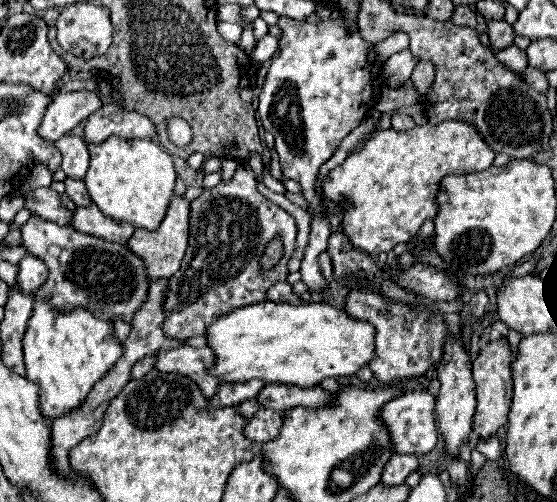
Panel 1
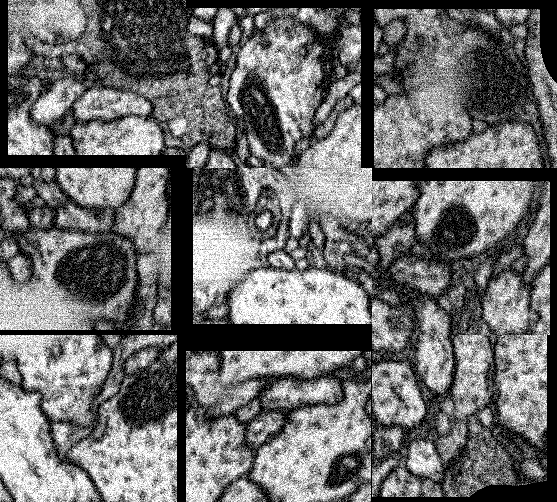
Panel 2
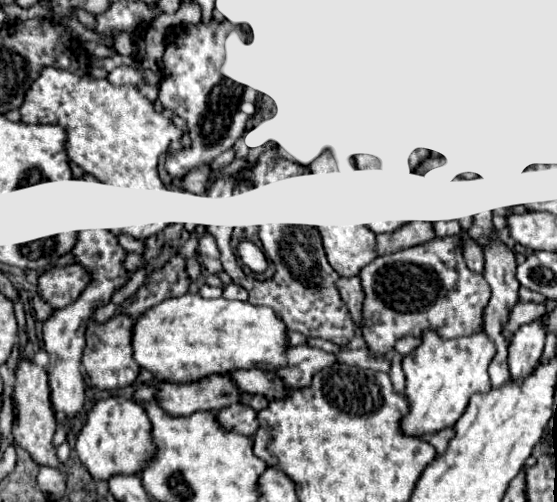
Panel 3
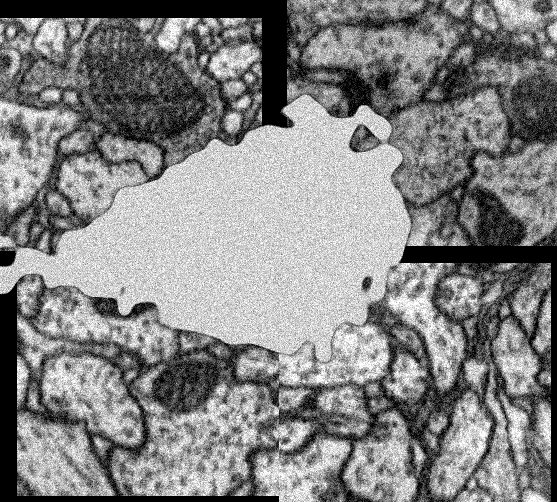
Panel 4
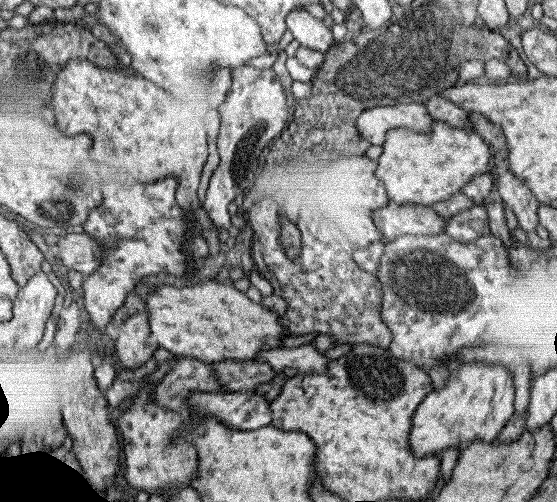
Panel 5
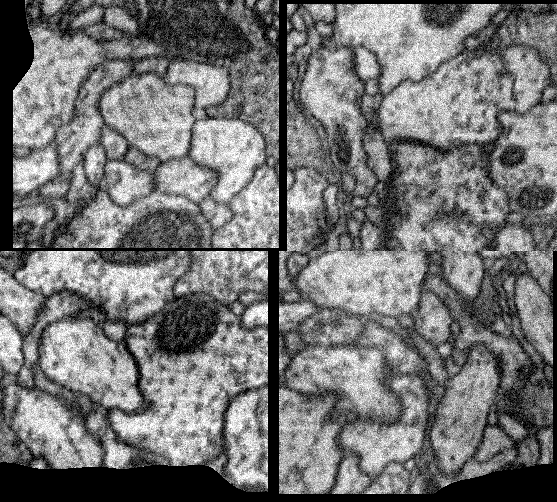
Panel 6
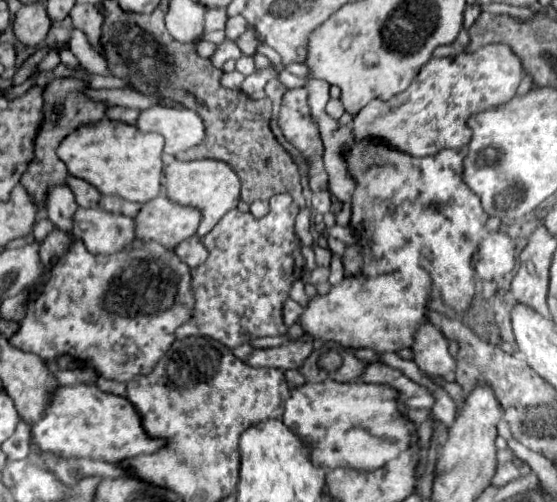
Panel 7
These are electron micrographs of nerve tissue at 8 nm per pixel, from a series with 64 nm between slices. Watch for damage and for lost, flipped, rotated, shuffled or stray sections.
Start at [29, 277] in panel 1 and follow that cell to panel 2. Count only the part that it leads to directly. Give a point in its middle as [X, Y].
[20, 266]

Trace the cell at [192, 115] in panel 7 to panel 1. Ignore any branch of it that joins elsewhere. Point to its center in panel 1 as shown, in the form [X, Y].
[113, 120]

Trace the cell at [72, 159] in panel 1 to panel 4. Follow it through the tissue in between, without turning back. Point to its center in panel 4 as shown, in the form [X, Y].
[57, 204]

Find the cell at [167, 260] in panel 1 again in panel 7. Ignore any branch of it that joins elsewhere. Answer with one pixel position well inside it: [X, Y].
[211, 185]

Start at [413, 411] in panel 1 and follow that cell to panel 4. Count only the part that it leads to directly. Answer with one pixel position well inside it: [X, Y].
[385, 469]

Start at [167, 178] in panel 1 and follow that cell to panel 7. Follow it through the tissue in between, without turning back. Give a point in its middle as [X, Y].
[112, 156]

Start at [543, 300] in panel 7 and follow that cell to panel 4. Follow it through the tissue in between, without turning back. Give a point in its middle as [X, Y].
[526, 302]

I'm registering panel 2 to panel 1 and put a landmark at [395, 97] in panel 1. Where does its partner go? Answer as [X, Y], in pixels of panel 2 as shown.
[354, 68]

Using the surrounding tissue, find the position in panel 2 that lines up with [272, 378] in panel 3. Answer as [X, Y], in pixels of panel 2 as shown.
[238, 386]

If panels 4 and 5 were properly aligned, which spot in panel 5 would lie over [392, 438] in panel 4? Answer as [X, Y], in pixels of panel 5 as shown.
[147, 406]

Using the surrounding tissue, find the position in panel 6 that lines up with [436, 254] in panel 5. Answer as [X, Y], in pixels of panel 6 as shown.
[150, 212]

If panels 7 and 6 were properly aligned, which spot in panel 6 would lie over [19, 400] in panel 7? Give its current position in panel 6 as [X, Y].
[26, 335]

